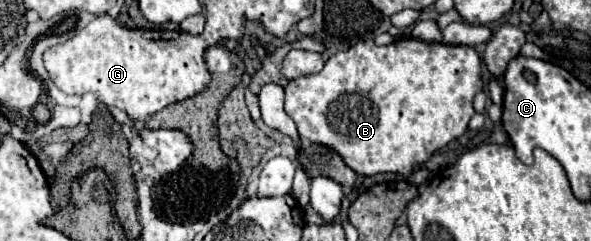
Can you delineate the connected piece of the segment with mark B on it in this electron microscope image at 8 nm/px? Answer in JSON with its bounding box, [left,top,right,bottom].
[287,38,485,176]

